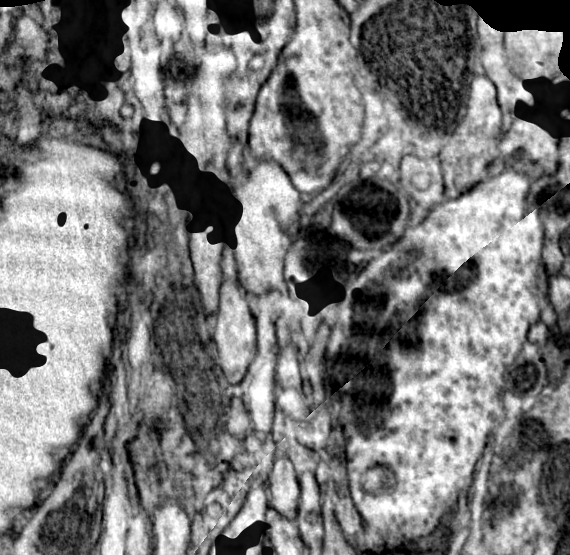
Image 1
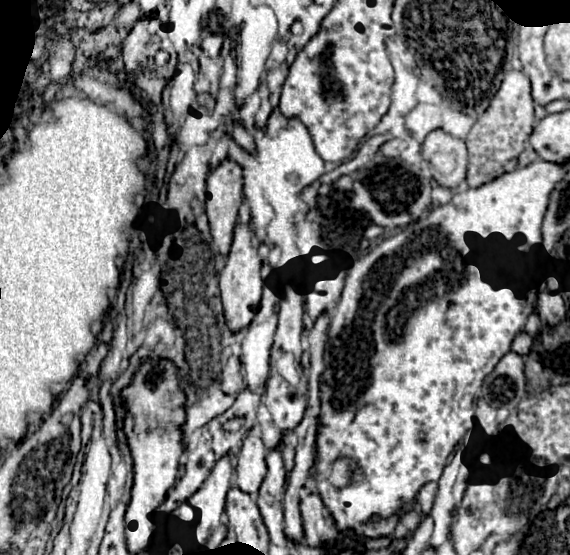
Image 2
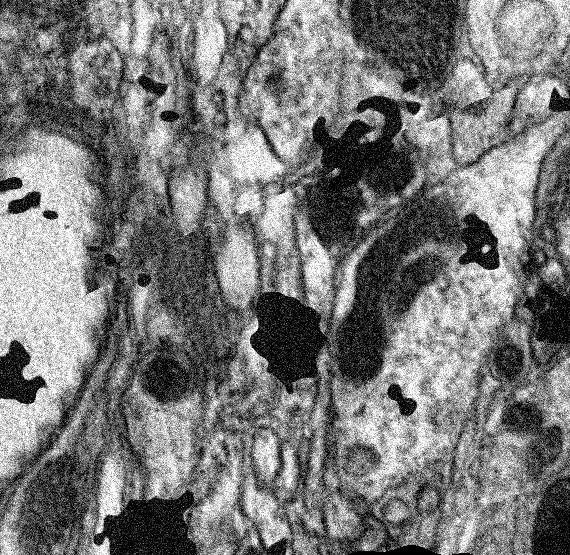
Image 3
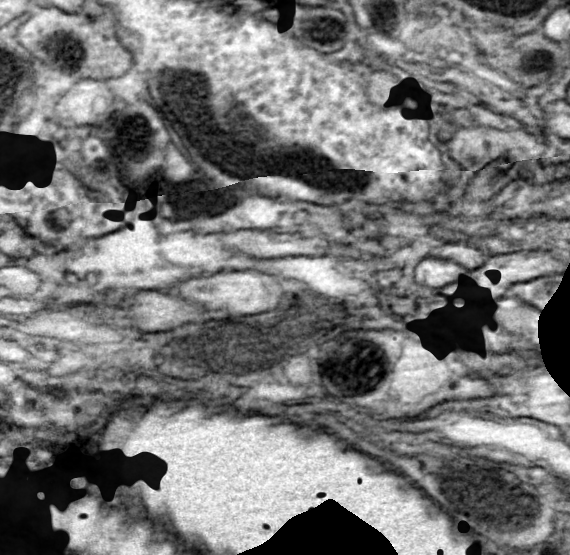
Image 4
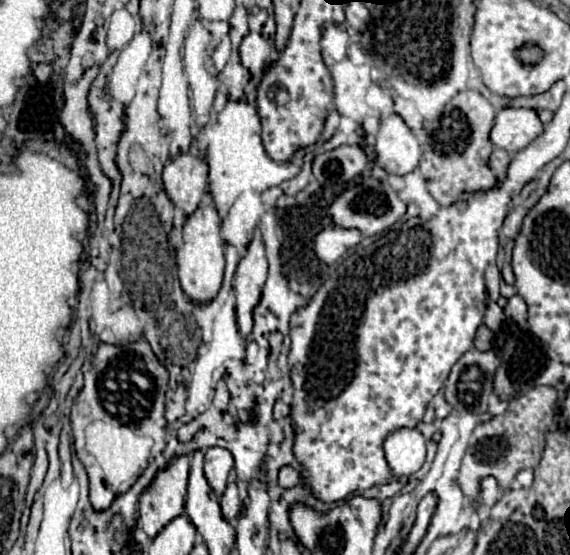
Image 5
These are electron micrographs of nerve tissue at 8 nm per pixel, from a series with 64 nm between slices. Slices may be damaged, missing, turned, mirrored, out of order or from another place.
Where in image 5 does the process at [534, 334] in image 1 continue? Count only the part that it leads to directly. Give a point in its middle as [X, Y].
[483, 343]

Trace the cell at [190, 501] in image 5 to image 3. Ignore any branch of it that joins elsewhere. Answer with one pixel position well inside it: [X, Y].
[257, 502]

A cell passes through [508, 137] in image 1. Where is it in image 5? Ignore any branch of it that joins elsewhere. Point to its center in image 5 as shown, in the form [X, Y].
[515, 128]

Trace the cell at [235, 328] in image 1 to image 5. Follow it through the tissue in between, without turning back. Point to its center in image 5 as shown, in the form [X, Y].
[202, 263]

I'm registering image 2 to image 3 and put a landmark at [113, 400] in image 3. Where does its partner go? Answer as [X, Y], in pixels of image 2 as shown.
[104, 389]

